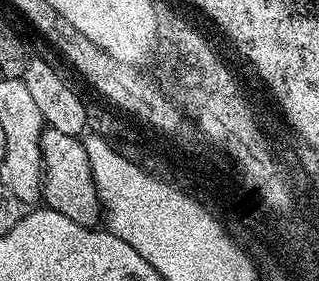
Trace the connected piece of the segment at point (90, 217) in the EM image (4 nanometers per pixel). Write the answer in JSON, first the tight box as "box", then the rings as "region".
{"box":[39,127,101,227],"region":[[[47,127],[40,136],[39,146],[43,152],[41,197],[46,208],[65,215],[65,219],[73,219],[73,223],[88,227],[98,226],[101,221],[99,192],[95,186],[86,144],[79,137],[61,135],[61,131]]]}

